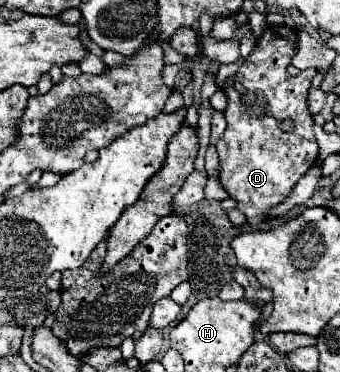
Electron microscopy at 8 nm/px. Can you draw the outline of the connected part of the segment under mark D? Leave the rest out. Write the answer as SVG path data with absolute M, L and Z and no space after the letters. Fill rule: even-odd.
M268 26L252 54L240 66L238 74L224 86L228 96L228 108L224 112L228 126L216 144L220 158L218 178L228 196L236 200L238 210L246 216L250 226L258 226L272 218L272 208L290 196L294 184L318 158L318 146L312 134L314 120L306 106L310 82L318 70L306 70L298 76L290 76L286 68L294 56L294 48L294 30L286 26ZM234 82L240 82L244 88L240 92L234 90ZM286 120L294 124L290 132L280 128Z

